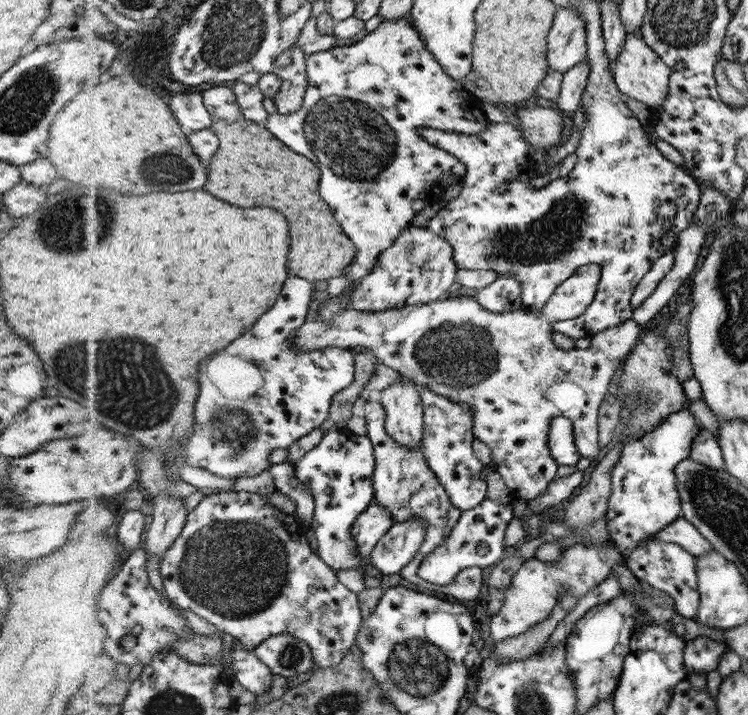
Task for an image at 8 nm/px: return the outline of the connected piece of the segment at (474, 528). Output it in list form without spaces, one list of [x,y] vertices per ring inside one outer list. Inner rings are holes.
[[[495,500],[482,501],[474,509],[462,511],[449,538],[421,562],[420,576],[426,582],[444,586],[450,584],[466,567],[477,566],[482,569],[497,564],[503,558],[502,552],[506,547],[504,545],[506,526],[514,518],[509,504],[505,505]]]

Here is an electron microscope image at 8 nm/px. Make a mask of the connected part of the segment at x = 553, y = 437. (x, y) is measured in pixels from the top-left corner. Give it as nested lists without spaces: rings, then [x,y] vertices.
[[[554,417],[549,426],[549,449],[558,465],[575,466],[581,458],[573,435],[573,422],[566,417]]]

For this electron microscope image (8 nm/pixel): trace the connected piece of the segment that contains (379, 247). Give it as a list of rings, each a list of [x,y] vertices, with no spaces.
[[[409,15],[398,20],[383,20],[374,31],[364,32],[357,41],[309,55],[307,70],[310,86],[303,109],[294,114],[278,111],[270,115],[266,126],[292,150],[306,154],[322,166],[322,196],[330,202],[330,206],[334,206],[338,222],[346,226],[345,234],[350,234],[350,239],[357,246],[354,262],[340,283],[337,295],[330,297],[319,310],[318,320],[330,322],[338,313],[350,309],[352,291],[374,270],[382,251],[394,245],[423,208],[439,204],[442,191],[462,182],[467,174],[467,166],[459,158],[428,142],[419,129],[478,134],[489,128],[490,121],[484,115],[480,101],[465,89],[462,81],[454,80],[442,70],[413,27]]]

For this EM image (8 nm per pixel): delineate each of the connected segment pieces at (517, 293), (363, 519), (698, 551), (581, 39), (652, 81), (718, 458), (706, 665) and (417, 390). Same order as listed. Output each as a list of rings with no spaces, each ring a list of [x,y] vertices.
[[[500,275],[475,296],[478,303],[490,312],[514,312],[526,309],[522,305],[522,291],[518,280],[510,275]]]
[[[371,504],[352,528],[353,539],[359,550],[357,554],[364,559],[369,558],[373,548],[389,532],[394,523],[390,511],[386,511],[379,504]]]
[[[683,517],[666,525],[664,529],[659,530],[652,536],[645,538],[644,542],[640,545],[651,542],[651,540],[663,542],[664,544],[669,542],[677,544],[690,551],[695,557],[702,556],[712,549],[710,541],[702,536],[701,531]]]
[[[558,7],[547,50],[547,61],[554,70],[564,74],[588,57],[586,32],[585,18],[576,9]]]
[[[641,28],[626,34],[624,48],[618,55],[613,69],[613,78],[620,88],[621,94],[644,102],[648,107],[660,106],[669,96],[669,77],[672,70],[652,47],[648,46],[642,37]]]
[[[704,427],[698,431],[697,437],[693,440],[689,458],[702,463],[709,470],[724,469],[725,459],[720,441]]]
[[[699,636],[687,641],[685,646],[685,662],[687,674],[690,675],[694,670],[708,673],[717,670],[721,654],[729,648],[726,641],[716,641],[707,636]]]
[[[400,376],[400,381],[392,383],[388,388],[381,391],[381,402],[388,412],[388,420],[385,426],[392,435],[394,442],[404,444],[405,448],[414,450],[424,442],[424,407],[421,401],[422,387],[414,381]]]

